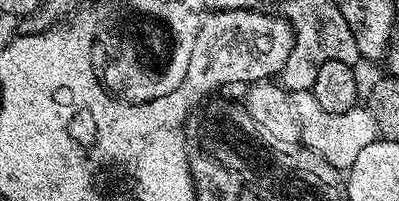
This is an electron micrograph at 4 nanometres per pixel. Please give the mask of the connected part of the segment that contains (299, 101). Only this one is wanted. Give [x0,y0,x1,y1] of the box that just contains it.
[292,89,378,169]

